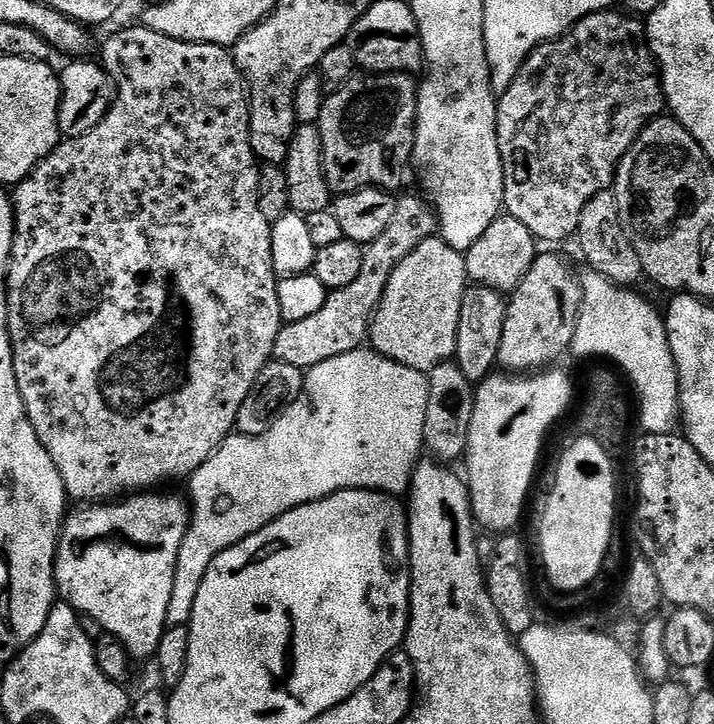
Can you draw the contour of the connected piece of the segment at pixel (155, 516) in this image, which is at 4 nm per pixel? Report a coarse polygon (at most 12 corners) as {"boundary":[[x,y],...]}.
{"boundary":[[133,494],[67,517],[59,599],[155,657],[190,508]]}

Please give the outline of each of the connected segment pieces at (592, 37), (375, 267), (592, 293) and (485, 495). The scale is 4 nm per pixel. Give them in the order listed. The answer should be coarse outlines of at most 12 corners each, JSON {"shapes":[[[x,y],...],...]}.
{"shapes":[[[609,10],[499,93],[503,211],[575,237],[665,111],[645,25]],[[423,195],[400,196],[362,274],[280,329],[275,359],[307,370],[365,347],[390,274],[437,235]],[[591,270],[571,355],[632,379],[647,434],[677,427],[665,317]],[[493,374],[475,389],[466,483],[475,523],[519,526],[571,378]]]}

